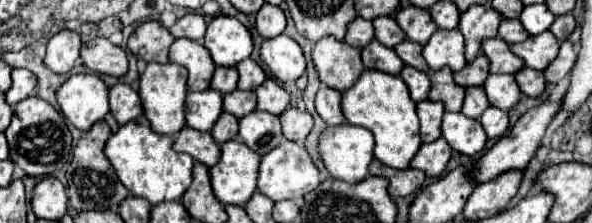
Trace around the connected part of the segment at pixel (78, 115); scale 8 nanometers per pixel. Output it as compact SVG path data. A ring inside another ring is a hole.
M92 73L72 75L56 93L62 113L80 131L88 131L96 121L102 121L108 107L108 87Z

